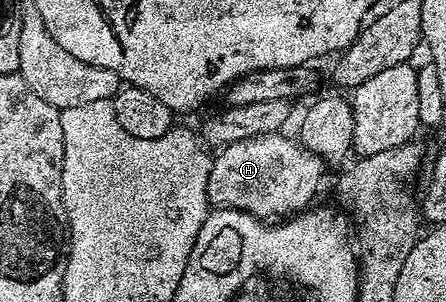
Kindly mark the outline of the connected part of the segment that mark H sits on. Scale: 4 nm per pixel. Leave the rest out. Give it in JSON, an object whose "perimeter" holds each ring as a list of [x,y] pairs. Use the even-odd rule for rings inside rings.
{"perimeter":[[[286,135],[252,136],[222,146],[213,155],[207,179],[210,204],[217,209],[230,207],[245,211],[266,221],[284,221],[306,210],[314,202],[327,164],[318,155],[306,151],[296,138],[288,139]]]}

